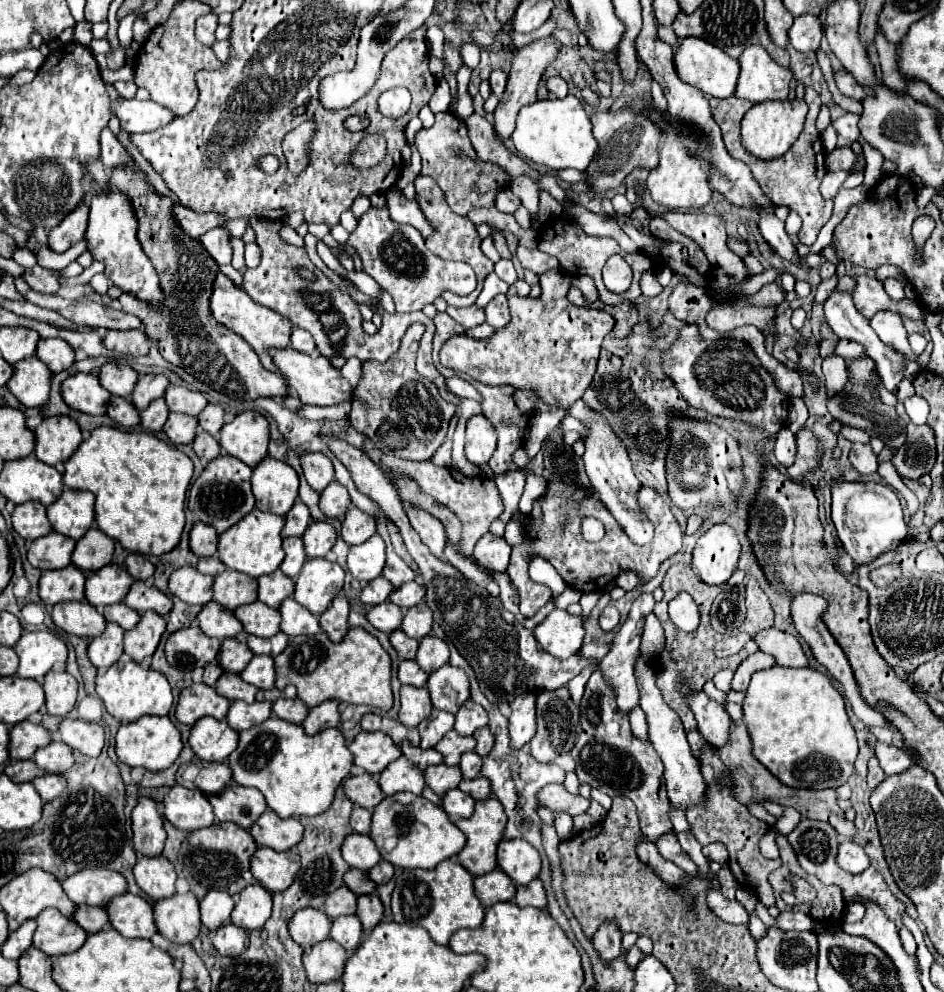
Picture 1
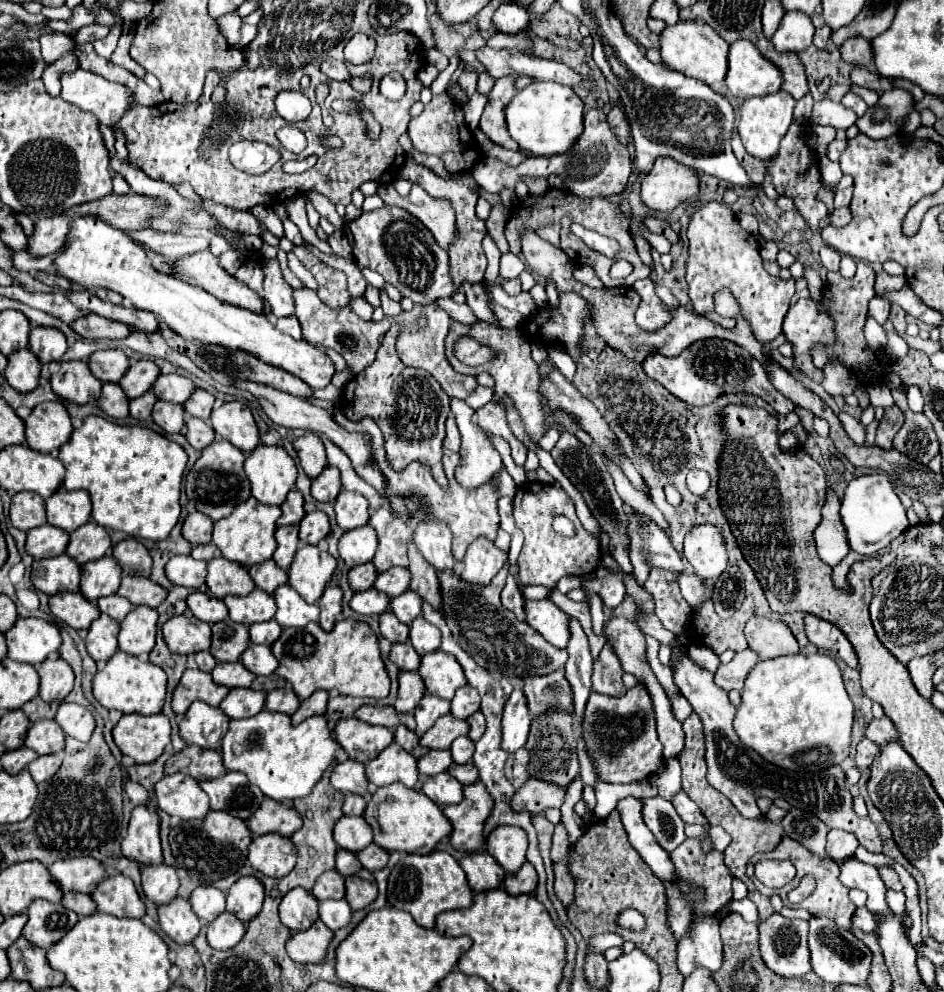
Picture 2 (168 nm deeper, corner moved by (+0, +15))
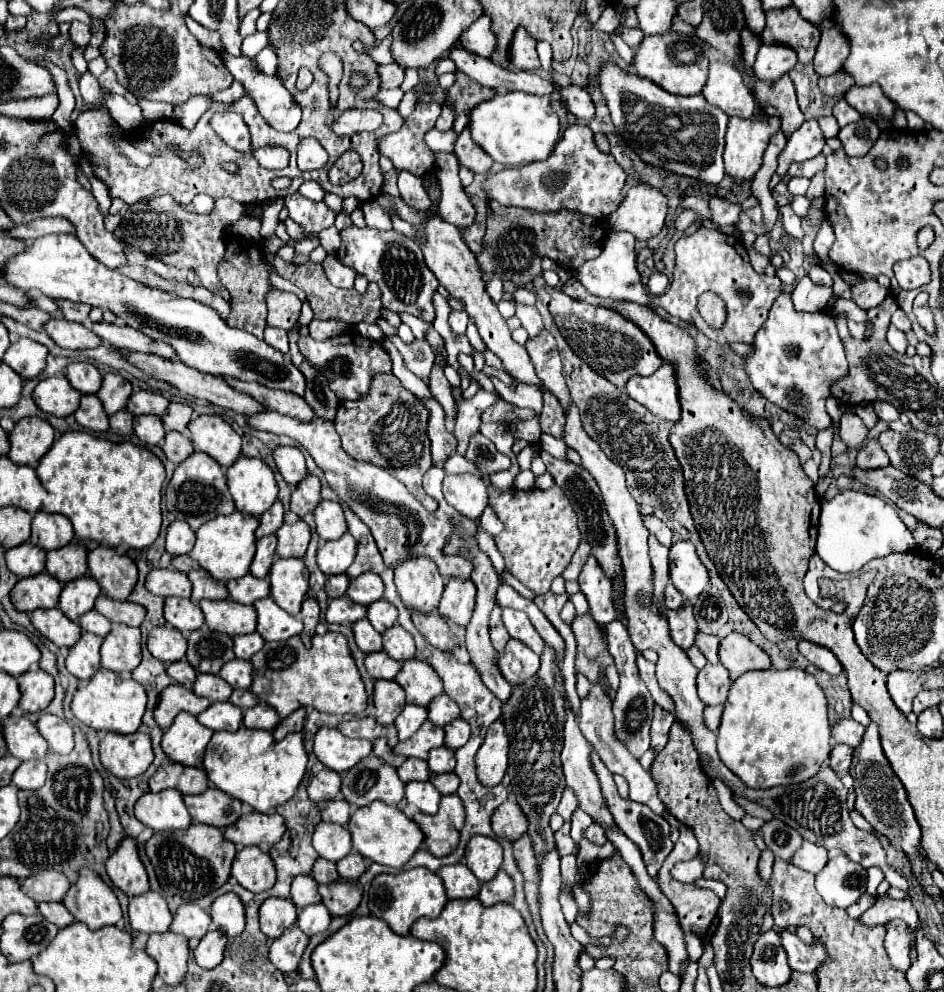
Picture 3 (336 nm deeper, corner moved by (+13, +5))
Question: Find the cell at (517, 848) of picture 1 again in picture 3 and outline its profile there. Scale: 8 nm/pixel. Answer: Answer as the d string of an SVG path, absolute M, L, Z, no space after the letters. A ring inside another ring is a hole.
M473 836L465 848L465 862L481 882L489 882L503 864L503 848L489 836Z

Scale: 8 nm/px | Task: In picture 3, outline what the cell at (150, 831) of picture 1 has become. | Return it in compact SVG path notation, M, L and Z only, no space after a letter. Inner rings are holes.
M125 836L117 850L107 858L107 874L115 886L119 886L129 898L149 890L149 878L137 852L137 842Z

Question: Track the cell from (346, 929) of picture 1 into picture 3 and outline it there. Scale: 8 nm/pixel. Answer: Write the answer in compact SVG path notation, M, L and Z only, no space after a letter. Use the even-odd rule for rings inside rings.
M323 904L305 906L297 918L297 926L309 936L325 932L329 928L329 924L331 924L331 914Z

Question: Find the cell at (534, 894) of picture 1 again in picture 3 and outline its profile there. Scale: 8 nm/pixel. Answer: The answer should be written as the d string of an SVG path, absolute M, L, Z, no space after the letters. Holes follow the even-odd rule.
M499 870L497 876L491 882L485 882L481 886L479 892L479 900L485 906L493 906L499 902L513 902L513 880L509 878L509 874L505 874L505 870Z

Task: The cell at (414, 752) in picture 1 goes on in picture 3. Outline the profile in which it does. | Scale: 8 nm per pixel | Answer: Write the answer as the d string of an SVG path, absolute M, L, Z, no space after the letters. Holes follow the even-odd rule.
M377 738L377 742L373 742L373 752L377 754L377 758L381 758L383 762L389 762L389 764L395 766L395 768L399 768L399 766L405 762L405 758L397 756L397 754L387 746L387 740L385 740L385 738Z

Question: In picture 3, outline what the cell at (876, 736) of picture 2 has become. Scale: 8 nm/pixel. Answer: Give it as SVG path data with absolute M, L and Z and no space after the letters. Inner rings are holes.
M841 720L835 728L833 728L833 740L837 744L847 744L851 748L855 748L861 738L863 738L863 732L865 732L865 726L861 726L859 722L855 720Z

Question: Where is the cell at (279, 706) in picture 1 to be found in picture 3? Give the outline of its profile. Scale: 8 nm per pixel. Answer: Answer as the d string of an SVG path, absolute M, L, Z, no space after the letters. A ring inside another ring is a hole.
M265 702L245 710L245 716L243 716L243 724L247 728L261 728L261 730L273 730L279 724L279 720L281 718L279 718L277 710Z

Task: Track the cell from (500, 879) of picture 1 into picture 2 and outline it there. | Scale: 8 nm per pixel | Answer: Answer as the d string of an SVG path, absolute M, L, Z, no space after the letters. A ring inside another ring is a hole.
M476 852L476 854L464 856L460 860L460 866L466 872L468 886L474 892L484 892L484 890L498 888L504 880L504 874L506 874L500 868L500 864L488 852Z

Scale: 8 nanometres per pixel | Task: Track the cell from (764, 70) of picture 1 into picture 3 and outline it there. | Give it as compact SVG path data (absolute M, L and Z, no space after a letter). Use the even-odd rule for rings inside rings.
M713 60L709 64L709 80L705 84L703 96L727 116L749 118L757 108L755 96L745 84L741 72L727 60Z

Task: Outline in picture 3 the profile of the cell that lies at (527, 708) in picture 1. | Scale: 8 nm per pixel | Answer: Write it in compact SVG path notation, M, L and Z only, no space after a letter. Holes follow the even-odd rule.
M495 720L489 726L487 736L475 756L477 778L485 786L493 786L503 780L507 770L507 752L509 752L509 738L505 734L505 726L501 720Z

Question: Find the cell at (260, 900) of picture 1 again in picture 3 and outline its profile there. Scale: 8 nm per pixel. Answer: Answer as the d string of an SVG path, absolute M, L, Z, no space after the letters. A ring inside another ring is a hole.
M227 892L219 896L213 902L209 916L213 920L213 926L217 930L223 930L229 938L241 934L245 928L245 904L235 892Z

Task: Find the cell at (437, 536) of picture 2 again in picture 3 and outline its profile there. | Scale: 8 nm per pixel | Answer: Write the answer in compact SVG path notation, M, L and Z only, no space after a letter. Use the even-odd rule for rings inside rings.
M413 556L395 566L395 586L409 610L431 612L443 594L445 578L427 556Z

